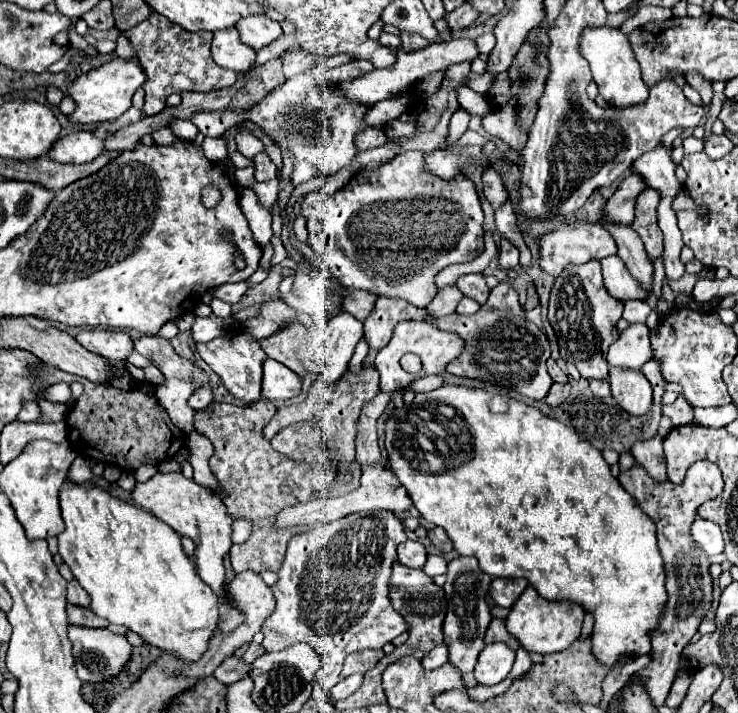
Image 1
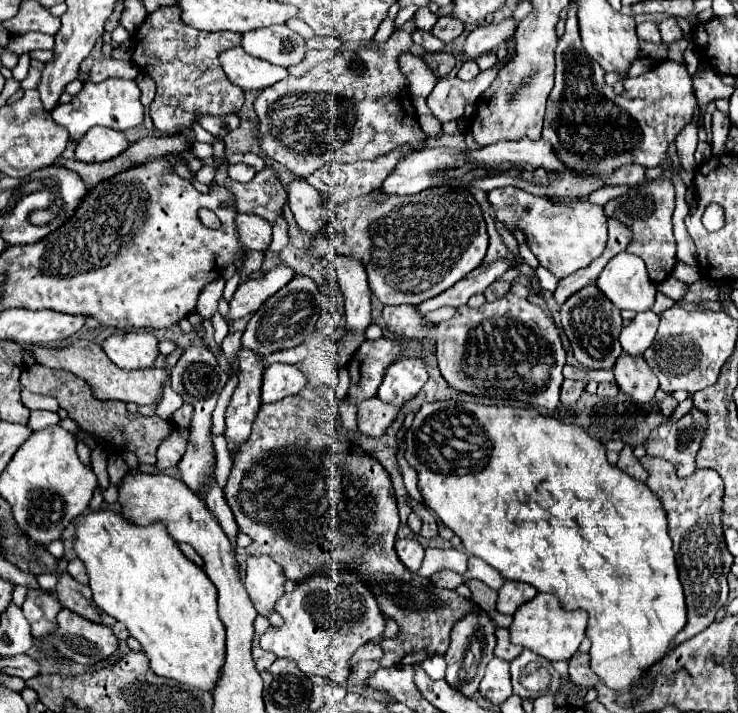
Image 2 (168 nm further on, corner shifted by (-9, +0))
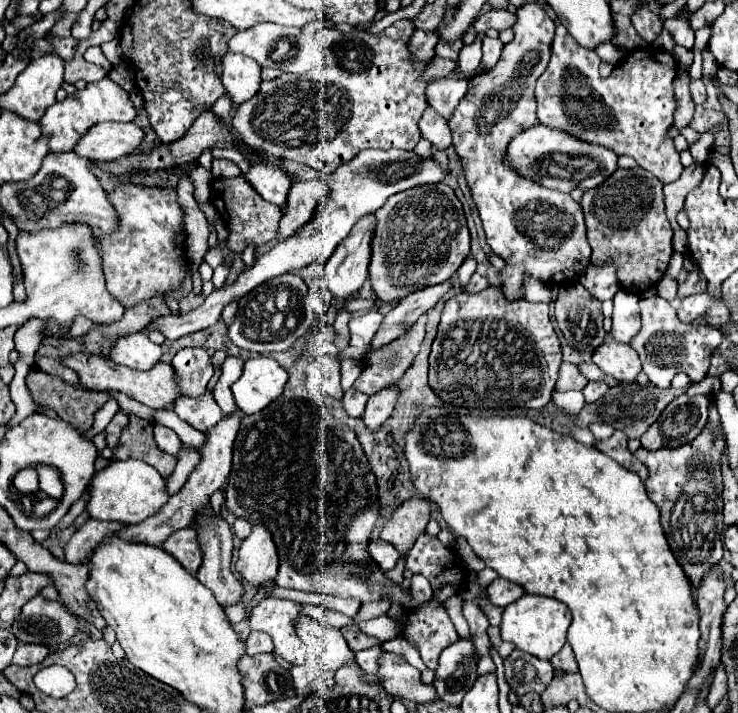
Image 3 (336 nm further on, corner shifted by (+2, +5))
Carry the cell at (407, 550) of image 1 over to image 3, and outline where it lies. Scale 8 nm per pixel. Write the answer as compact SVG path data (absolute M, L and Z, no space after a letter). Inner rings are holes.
M371 539L367 543L367 553L381 567L381 571L393 569L393 565L399 559L397 557L397 551L393 551L393 547L391 545L385 545L385 541L381 541L381 539Z

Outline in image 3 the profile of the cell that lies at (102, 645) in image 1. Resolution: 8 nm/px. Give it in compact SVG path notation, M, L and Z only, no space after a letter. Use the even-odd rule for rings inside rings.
M33 597L21 607L17 623L11 625L13 635L21 643L41 643L61 647L71 641L77 629L77 617L71 615L59 601Z

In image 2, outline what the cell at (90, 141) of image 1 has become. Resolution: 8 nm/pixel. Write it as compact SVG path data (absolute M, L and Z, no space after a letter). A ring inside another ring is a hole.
M92 128L76 142L76 160L80 162L104 162L112 160L128 146L124 132L112 128Z

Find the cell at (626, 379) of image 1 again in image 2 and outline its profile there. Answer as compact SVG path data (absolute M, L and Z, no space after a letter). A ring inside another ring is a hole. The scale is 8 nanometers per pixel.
M622 354L612 368L620 390L636 402L650 402L658 390L658 378L644 358Z

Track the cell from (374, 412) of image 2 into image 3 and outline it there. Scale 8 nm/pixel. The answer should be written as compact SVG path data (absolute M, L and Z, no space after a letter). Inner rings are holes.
M349 389L349 391L345 391L343 407L345 407L345 411L347 411L351 417L361 417L361 413L365 411L367 399L369 399L369 397L367 397L365 393L359 393L357 389Z

